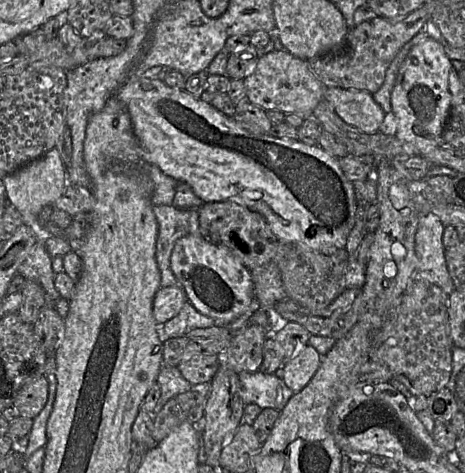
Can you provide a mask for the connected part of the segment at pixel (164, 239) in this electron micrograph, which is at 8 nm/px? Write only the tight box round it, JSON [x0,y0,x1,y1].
[155,205,201,288]

